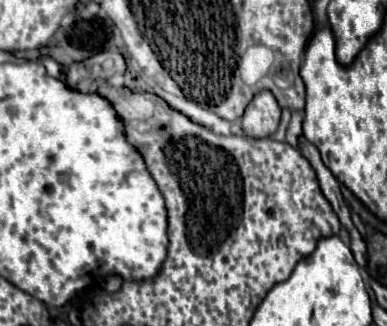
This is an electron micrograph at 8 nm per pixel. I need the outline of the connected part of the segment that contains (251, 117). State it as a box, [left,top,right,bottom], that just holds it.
[243,90,281,138]

